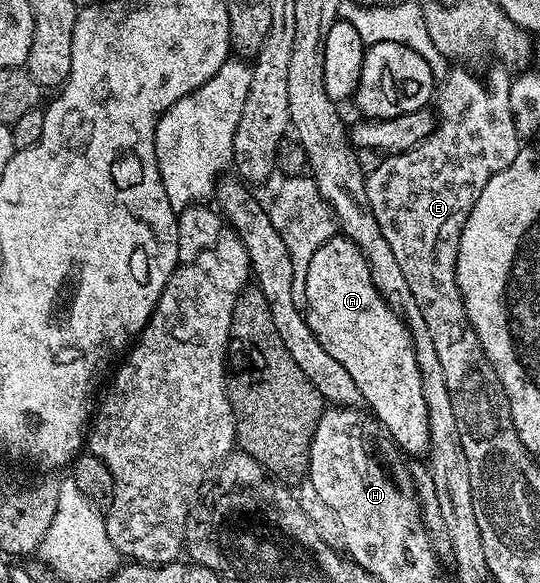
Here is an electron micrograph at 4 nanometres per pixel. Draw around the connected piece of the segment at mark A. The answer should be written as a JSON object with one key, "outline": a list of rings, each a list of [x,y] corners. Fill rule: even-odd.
{"outline":[[[336,234],[308,262],[306,279],[306,302],[304,315],[312,334],[348,370],[356,390],[360,390],[365,407],[375,420],[386,430],[387,436],[398,445],[407,457],[422,458],[429,453],[430,435],[428,434],[428,406],[424,406],[424,386],[420,382],[420,366],[416,366],[416,350],[410,337],[406,321],[387,304],[386,299],[376,290],[372,274],[360,246],[347,236]]]}

